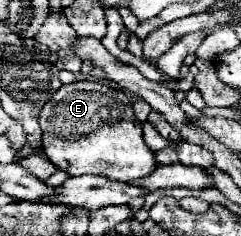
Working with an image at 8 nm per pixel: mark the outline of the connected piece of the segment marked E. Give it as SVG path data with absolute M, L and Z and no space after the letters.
M71 82L63 84L43 106L39 114L39 124L43 132L43 152L51 162L65 170L71 176L83 174L103 174L107 178L115 178L119 182L131 182L135 178L143 178L155 170L155 154L143 142L143 130L133 118L131 104L123 104L115 96L115 88L105 82Z

